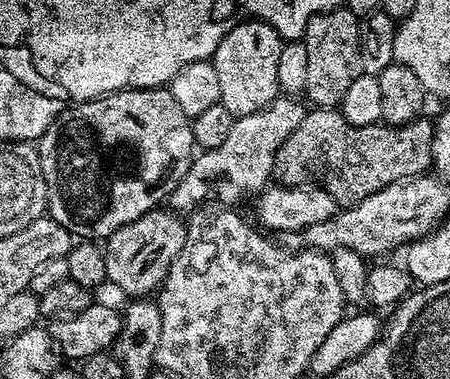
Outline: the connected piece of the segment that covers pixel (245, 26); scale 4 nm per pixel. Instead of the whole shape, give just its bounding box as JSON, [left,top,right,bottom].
[210,19,284,118]

